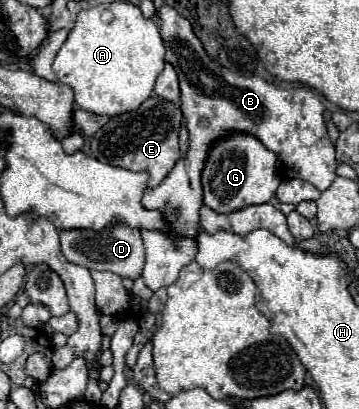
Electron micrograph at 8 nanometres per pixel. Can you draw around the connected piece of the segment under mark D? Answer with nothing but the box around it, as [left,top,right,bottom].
[58,223,144,279]

